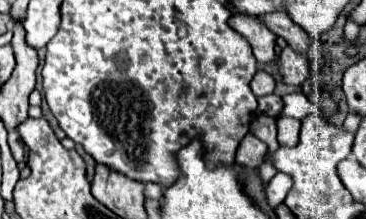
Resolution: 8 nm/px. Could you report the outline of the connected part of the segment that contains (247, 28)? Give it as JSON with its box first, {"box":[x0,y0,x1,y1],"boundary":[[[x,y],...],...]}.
{"box":[227,17,277,65],"boundary":[[[231,17],[227,23],[229,23],[229,27],[233,27],[237,33],[241,33],[249,41],[259,65],[265,65],[275,59],[275,39],[277,37],[275,37],[275,33],[271,33],[271,29],[267,29],[267,25],[263,25],[261,19]]]}

